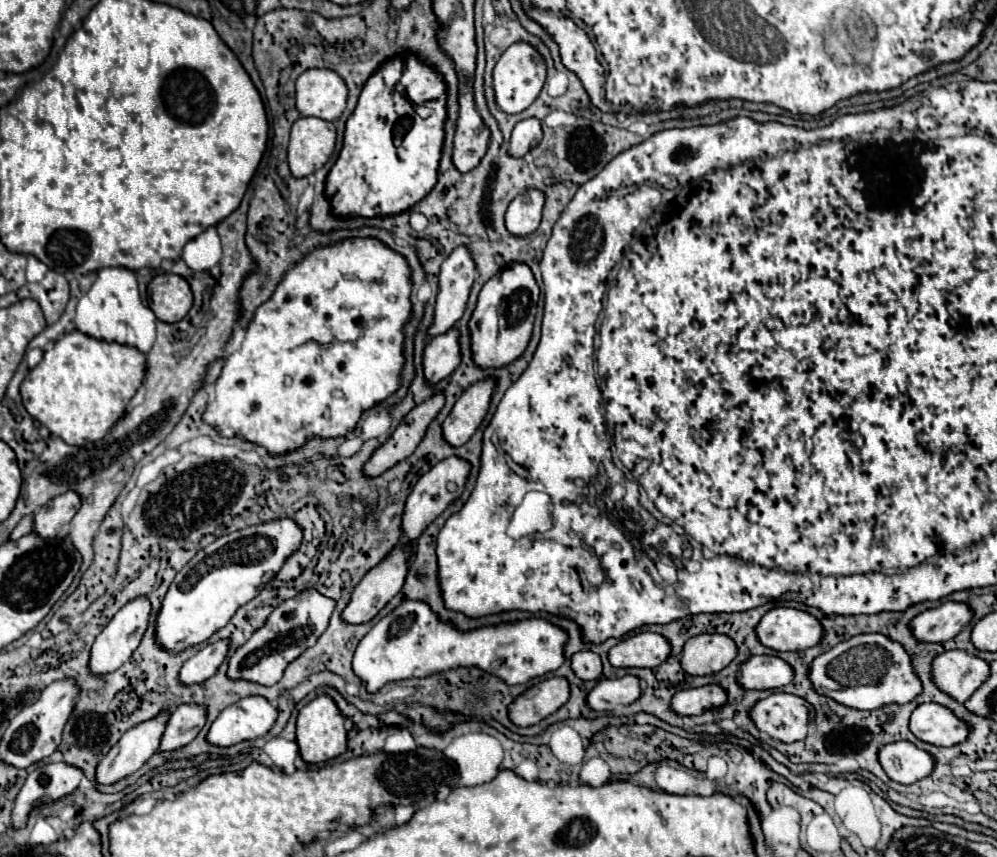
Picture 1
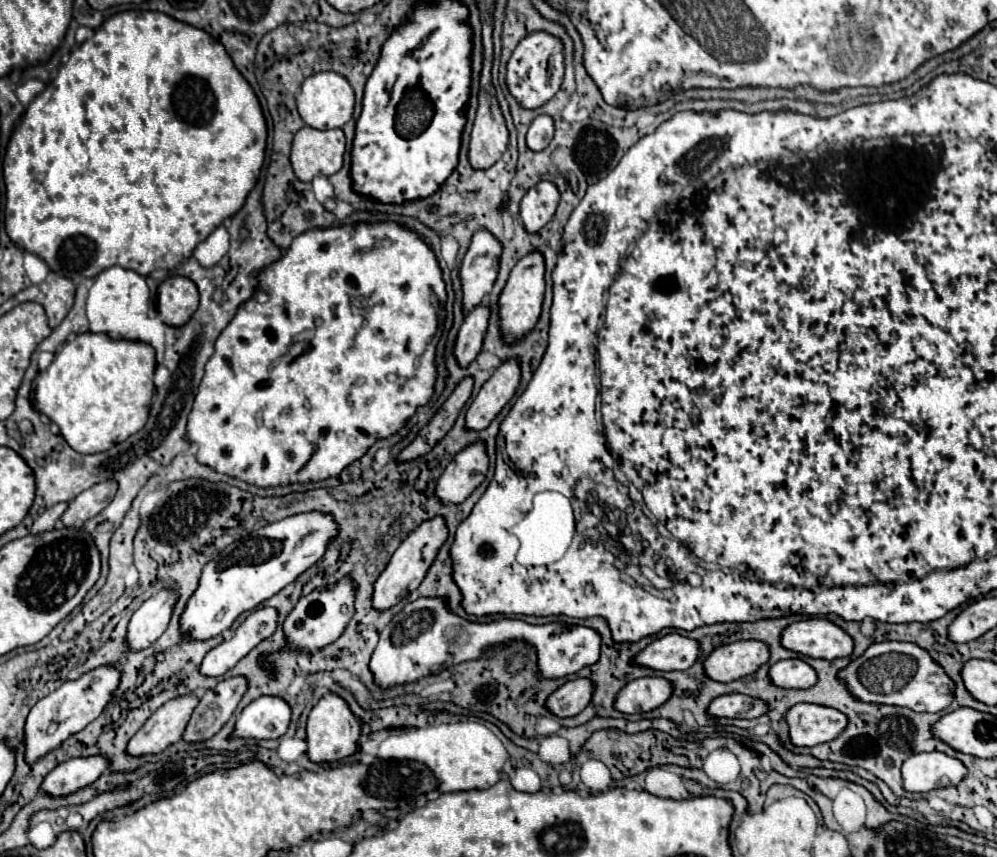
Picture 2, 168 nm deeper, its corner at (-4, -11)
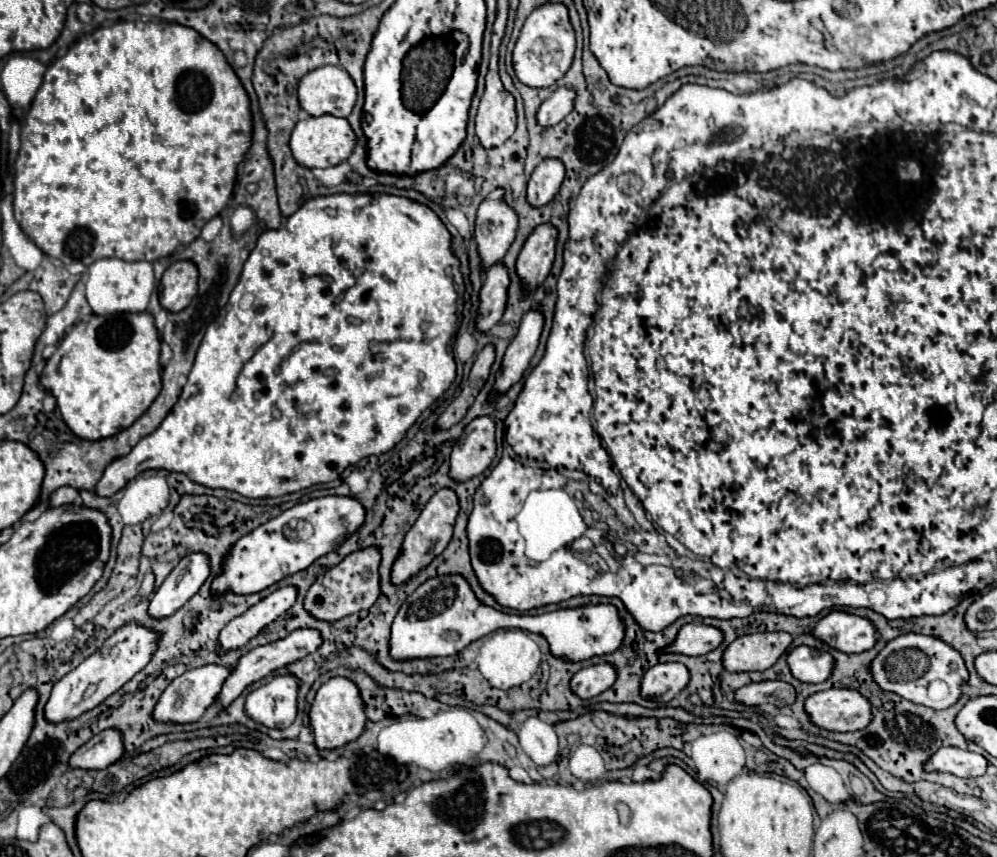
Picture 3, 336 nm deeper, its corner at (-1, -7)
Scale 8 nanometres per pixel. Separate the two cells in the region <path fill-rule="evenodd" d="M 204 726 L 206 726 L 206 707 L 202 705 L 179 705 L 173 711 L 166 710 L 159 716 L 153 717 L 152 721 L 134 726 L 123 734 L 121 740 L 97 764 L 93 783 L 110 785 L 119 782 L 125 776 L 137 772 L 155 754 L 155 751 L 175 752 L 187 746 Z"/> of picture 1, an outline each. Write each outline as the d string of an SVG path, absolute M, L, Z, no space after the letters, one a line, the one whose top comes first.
M179 705L167 719L158 746L159 752L175 752L191 743L206 726L206 707Z
M170 711L142 722L123 734L94 771L94 784L110 785L137 772L158 750Z

